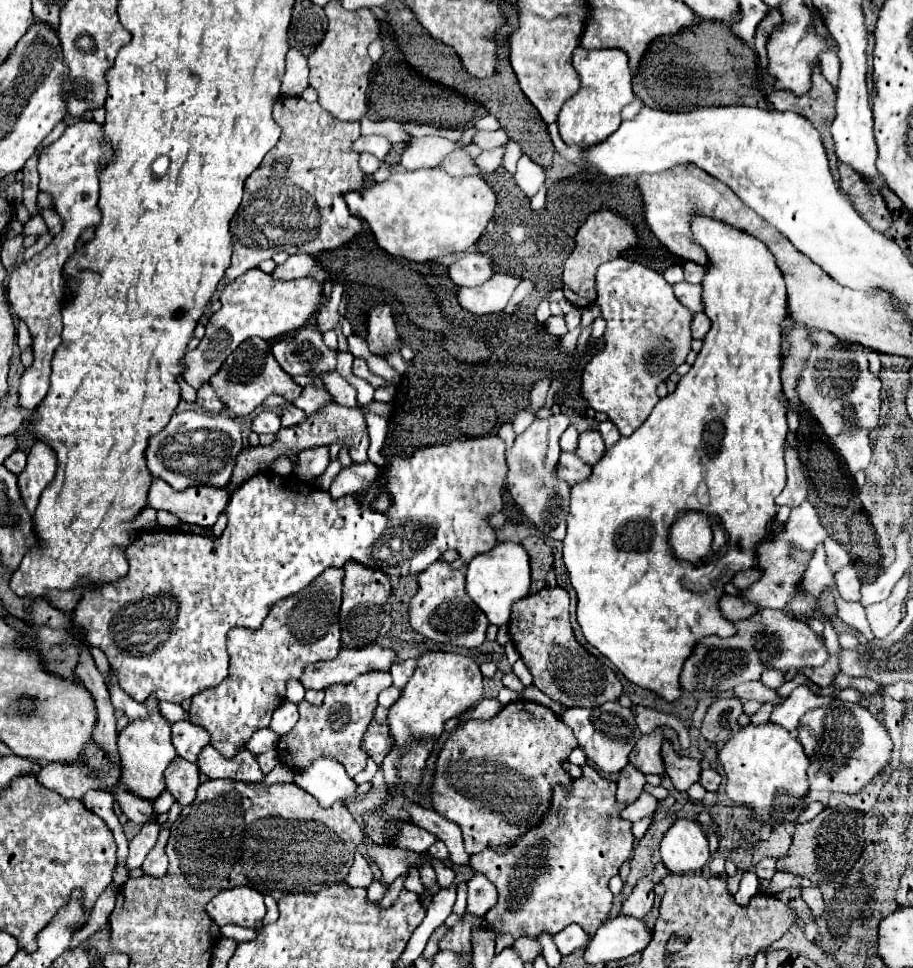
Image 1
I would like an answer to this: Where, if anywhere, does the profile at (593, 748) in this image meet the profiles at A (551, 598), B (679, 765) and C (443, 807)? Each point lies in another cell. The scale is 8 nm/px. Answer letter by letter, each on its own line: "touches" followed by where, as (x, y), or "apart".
A: touches (593, 707)
B: apart
C: touches (568, 729)

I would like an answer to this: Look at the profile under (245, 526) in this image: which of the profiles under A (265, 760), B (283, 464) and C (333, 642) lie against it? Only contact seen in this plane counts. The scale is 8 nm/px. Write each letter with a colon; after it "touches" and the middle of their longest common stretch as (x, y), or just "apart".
A: apart
B: touches (276, 474)
C: touches (259, 627)

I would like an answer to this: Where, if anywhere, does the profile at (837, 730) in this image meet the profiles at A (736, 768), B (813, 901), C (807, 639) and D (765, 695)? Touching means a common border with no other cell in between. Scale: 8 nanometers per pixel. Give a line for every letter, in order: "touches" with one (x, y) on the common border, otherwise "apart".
A: touches (808, 759)
B: apart
C: apart
D: apart

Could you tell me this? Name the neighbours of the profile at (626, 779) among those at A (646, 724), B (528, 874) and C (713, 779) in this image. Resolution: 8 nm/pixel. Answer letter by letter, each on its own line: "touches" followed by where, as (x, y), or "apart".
A: apart
B: touches (617, 797)
C: apart

